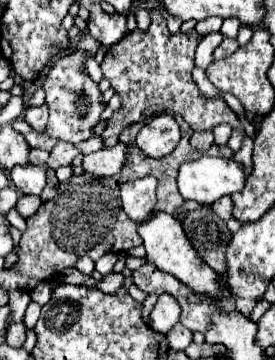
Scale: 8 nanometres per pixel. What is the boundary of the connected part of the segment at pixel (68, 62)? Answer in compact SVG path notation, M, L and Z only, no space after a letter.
M86 35L78 43L78 51L74 51L72 55L60 57L56 61L56 65L50 69L50 73L46 75L44 91L46 91L46 105L50 107L50 117L48 117L48 125L46 125L48 137L68 141L68 143L80 143L90 137L92 127L100 121L100 115L104 111L104 107L100 103L102 93L100 93L98 85L88 75L82 73L86 57L92 57L98 47L100 47L100 43L92 35Z

